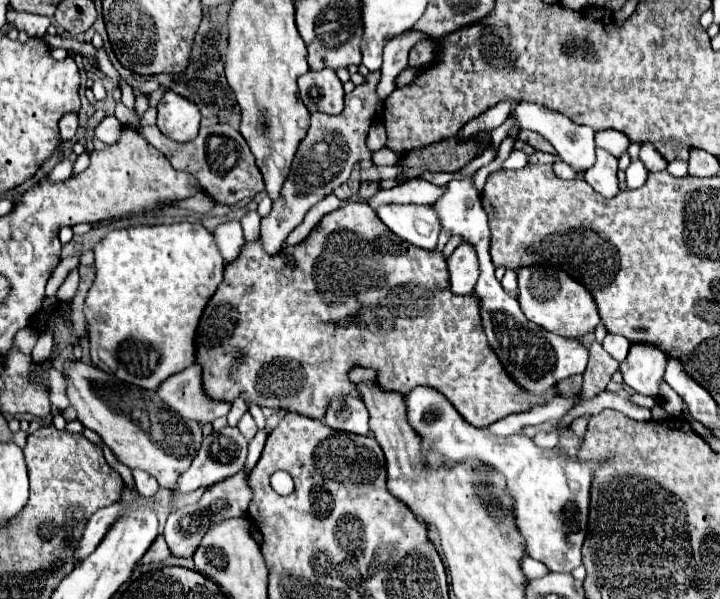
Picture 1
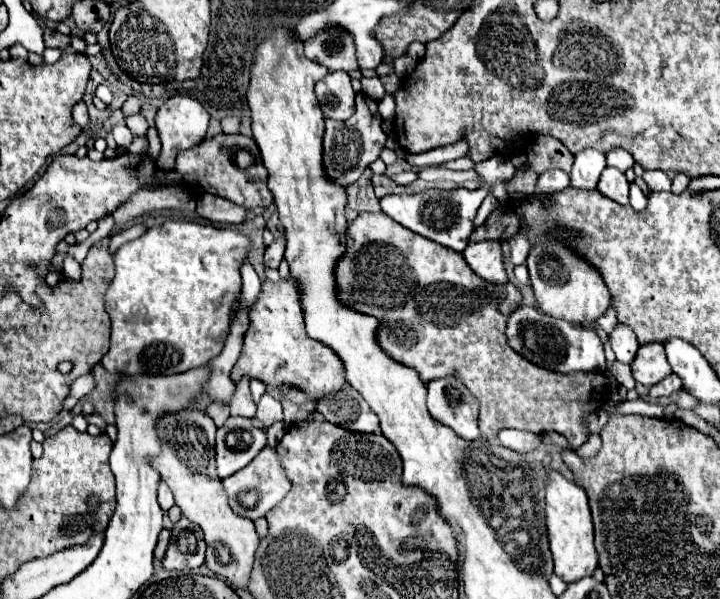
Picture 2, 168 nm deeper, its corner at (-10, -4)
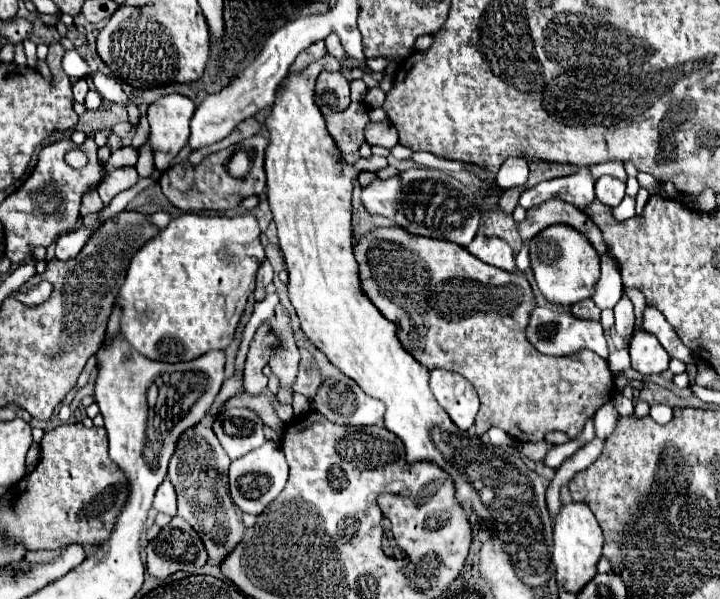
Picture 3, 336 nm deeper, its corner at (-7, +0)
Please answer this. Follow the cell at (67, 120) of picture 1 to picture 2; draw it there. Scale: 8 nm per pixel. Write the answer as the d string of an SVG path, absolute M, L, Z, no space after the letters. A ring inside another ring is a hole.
M80 101L80 103L72 109L72 117L74 117L74 121L76 121L80 127L86 127L86 123L88 123L88 107L86 107L84 101Z

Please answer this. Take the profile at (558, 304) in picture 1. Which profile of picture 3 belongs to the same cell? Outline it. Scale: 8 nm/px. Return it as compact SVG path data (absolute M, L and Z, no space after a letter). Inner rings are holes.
M551 225L549 229L543 229L529 241L529 257L537 287L549 303L569 311L575 303L593 297L599 281L599 255L593 245L589 245L581 233L569 229L569 225Z

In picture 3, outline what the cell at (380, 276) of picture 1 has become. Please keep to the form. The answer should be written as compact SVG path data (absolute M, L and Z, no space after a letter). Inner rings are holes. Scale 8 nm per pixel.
M375 227L369 233L361 235L355 239L355 247L353 247L355 259L359 263L359 279L361 279L361 289L363 293L369 297L369 301L373 301L373 305L389 319L397 325L397 337L403 345L403 349L413 355L423 367L431 369L445 369L445 371L455 371L459 375L463 375L467 381L471 381L471 385L475 387L475 391L481 397L481 409L477 413L475 419L475 431L477 435L485 435L491 427L501 427L503 431L507 431L515 441L541 441L545 437L545 433L549 431L563 431L567 433L571 439L575 439L577 435L581 435L585 421L591 419L595 415L595 411L605 405L611 395L613 395L613 373L607 367L607 361L597 357L595 353L575 353L575 357L549 357L543 353L537 353L529 341L525 341L525 321L529 319L529 313L535 307L535 297L533 291L525 279L523 273L509 273L509 271L501 271L493 265L485 265L483 261L479 261L477 257L473 257L465 247L459 247L455 243L449 241L441 241L441 239L429 239L429 237L421 237L421 235L413 235L401 227Z

